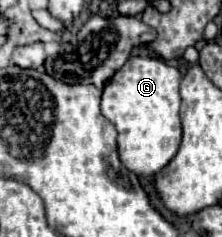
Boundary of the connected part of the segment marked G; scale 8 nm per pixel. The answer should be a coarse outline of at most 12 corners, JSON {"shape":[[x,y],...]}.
{"shape":[[135,56],[101,114],[119,158],[159,174],[181,144],[181,74]]}

